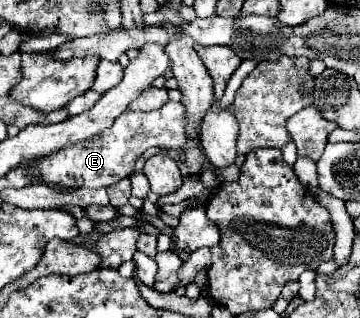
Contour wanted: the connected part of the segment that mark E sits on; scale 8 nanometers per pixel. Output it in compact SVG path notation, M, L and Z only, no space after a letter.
M177 101L165 103L165 107L157 111L125 111L115 123L101 131L97 137L89 141L81 141L81 145L71 145L69 149L59 149L41 161L31 161L25 165L37 167L39 175L47 183L59 183L65 187L109 187L123 177L133 173L135 161L149 147L165 147L167 151L185 151L187 147L187 119L185 107Z

